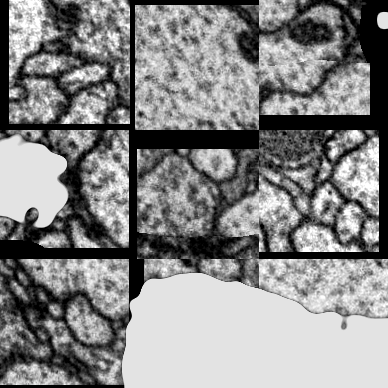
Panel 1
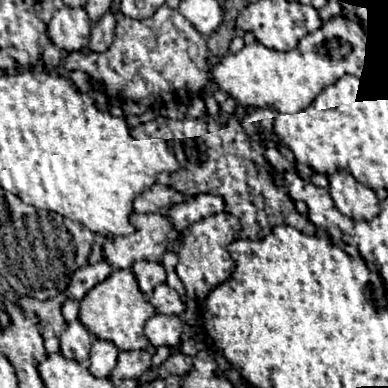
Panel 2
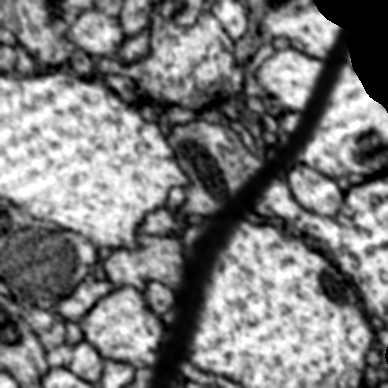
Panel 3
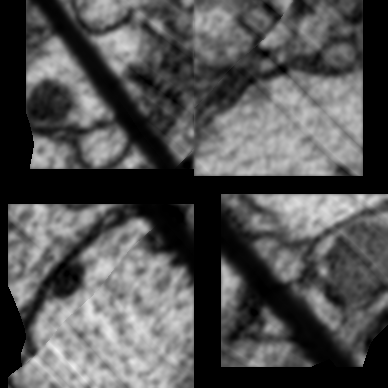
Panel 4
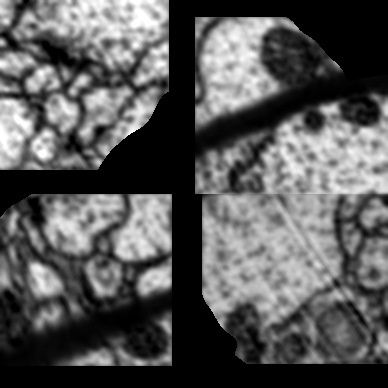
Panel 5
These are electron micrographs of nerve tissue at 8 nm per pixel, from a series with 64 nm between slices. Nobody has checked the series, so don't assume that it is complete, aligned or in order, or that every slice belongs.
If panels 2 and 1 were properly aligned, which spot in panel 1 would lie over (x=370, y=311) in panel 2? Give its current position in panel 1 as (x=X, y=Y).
(x=244, y=60)

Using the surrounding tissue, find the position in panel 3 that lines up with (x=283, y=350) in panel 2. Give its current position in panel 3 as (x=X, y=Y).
(x=234, y=338)

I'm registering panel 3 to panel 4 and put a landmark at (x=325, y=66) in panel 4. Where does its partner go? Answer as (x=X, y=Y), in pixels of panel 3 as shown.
(x=26, y=70)

